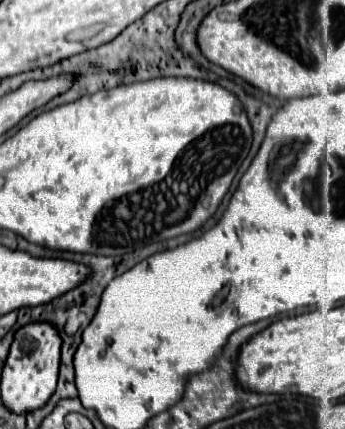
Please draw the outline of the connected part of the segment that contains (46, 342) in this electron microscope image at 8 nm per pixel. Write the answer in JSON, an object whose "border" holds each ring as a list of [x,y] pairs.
{"border":[[[29,323],[15,331],[1,379],[1,397],[9,411],[27,413],[47,403],[57,385],[61,343],[63,341],[59,339],[59,331],[55,331],[51,323]]]}

